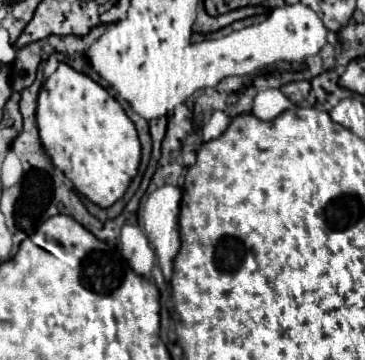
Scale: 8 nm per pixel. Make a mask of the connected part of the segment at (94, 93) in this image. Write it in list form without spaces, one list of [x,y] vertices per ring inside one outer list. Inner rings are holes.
[[[59,63],[59,69],[47,77],[39,91],[37,129],[53,165],[73,181],[81,195],[101,209],[119,201],[137,175],[141,145],[133,121],[99,83],[67,63]]]

